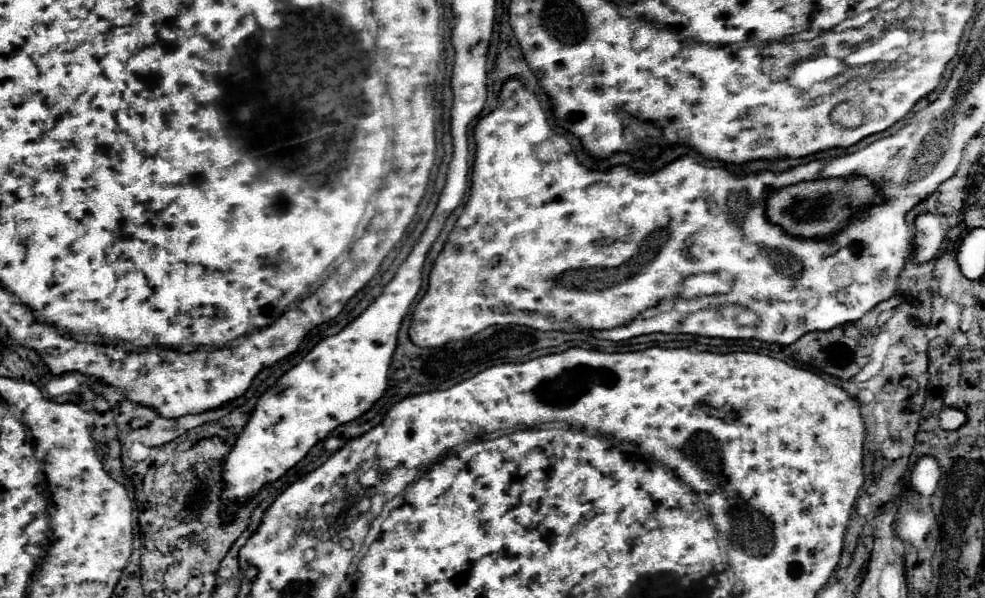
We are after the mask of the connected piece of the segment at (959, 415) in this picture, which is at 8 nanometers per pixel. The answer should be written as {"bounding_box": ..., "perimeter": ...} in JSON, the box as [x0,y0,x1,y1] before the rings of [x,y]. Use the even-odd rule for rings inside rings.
{"bounding_box":[940,408,968,431],"perimeter":[[[944,408],[940,412],[940,428],[952,431],[962,428],[968,422],[968,414],[960,408]]]}

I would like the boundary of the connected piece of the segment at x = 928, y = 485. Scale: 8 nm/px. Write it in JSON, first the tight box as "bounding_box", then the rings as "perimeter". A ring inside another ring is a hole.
{"bounding_box":[912,458,940,496],"perimeter":[[[922,458],[918,460],[918,464],[912,470],[912,488],[920,494],[920,496],[932,496],[936,486],[940,480],[940,468],[938,462],[932,458]]]}

